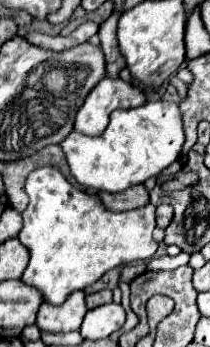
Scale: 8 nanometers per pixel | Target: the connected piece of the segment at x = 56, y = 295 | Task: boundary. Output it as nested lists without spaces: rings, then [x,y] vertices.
[[[55,167],[35,169],[25,183],[25,191],[29,195],[29,205],[23,211],[23,229],[19,241],[29,249],[29,265],[21,277],[23,283],[37,289],[43,301],[51,305],[61,305],[73,291],[83,291],[101,279],[103,273],[115,269],[119,265],[133,263],[137,259],[151,259],[157,251],[157,243],[151,237],[155,229],[155,205],[145,205],[133,211],[111,213],[103,207],[97,195],[87,195],[69,185],[69,181]]]

